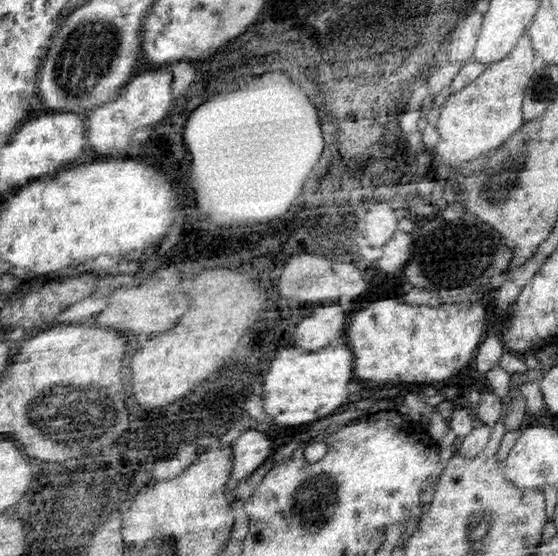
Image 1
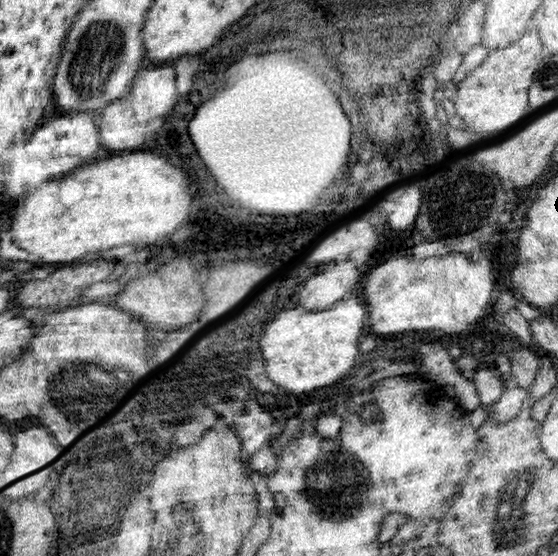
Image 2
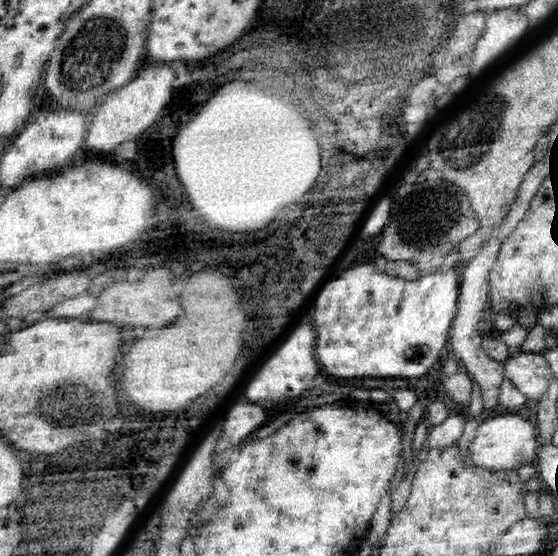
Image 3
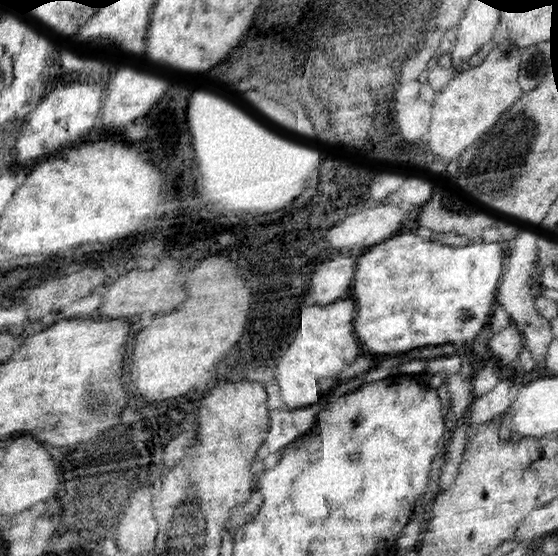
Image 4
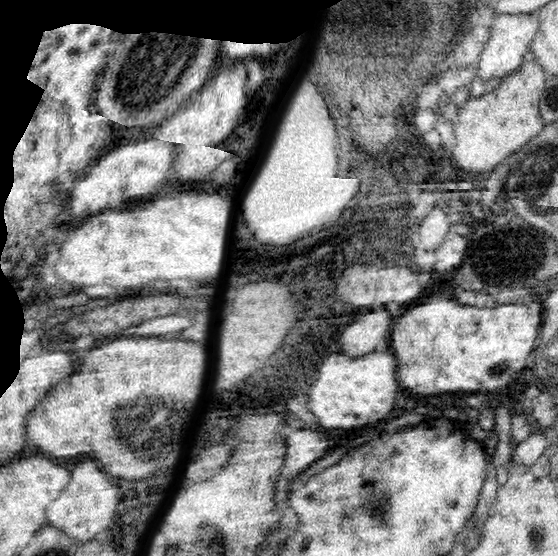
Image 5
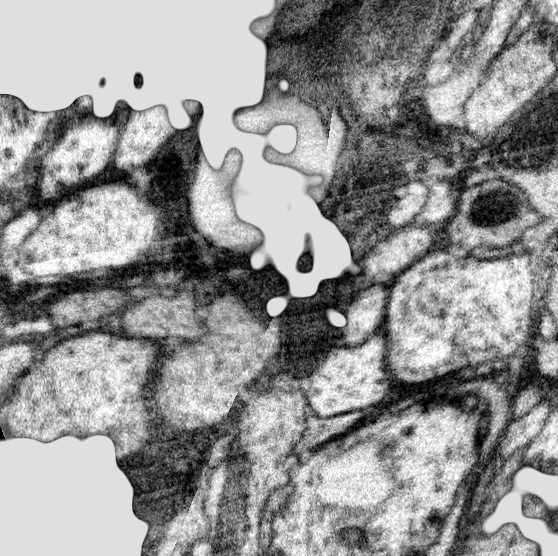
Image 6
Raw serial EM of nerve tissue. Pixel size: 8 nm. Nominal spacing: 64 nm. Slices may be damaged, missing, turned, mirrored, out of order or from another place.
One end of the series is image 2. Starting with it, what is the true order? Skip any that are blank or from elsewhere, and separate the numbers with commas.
2, 1, 5, 3, 4, 6

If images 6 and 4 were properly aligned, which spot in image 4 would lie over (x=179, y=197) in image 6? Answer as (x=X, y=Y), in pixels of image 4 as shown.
(x=175, y=160)

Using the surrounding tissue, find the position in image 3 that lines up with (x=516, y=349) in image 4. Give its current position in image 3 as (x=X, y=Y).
(x=466, y=389)

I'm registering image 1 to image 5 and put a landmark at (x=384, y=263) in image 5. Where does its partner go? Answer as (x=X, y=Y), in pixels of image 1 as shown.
(x=329, y=260)

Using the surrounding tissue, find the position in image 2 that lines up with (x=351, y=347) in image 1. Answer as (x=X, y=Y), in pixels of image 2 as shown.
(x=360, y=303)

